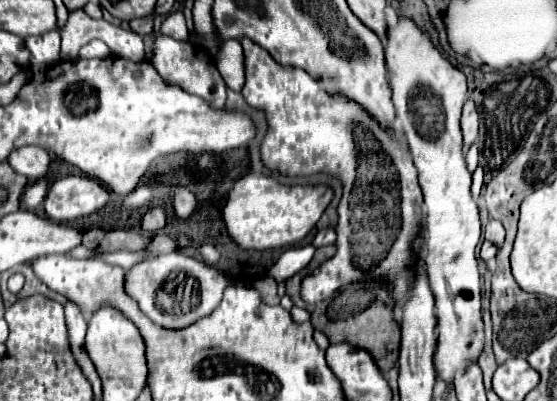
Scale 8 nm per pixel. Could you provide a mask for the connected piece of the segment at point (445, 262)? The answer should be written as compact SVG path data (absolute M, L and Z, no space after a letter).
M398 17L398 25L388 29L388 41L384 45L386 51L386 67L388 79L392 87L392 99L396 107L396 119L406 133L406 141L410 153L414 157L414 165L418 169L418 181L424 193L426 205L426 275L436 301L436 317L438 317L438 343L434 353L434 369L436 381L452 385L458 373L466 373L472 363L478 363L478 357L484 349L484 321L480 307L480 271L476 263L476 245L480 241L480 217L476 201L470 195L472 175L464 163L462 149L462 133L460 133L460 111L466 101L466 75L450 65L438 49L430 43L428 35L424 35L412 19Z

